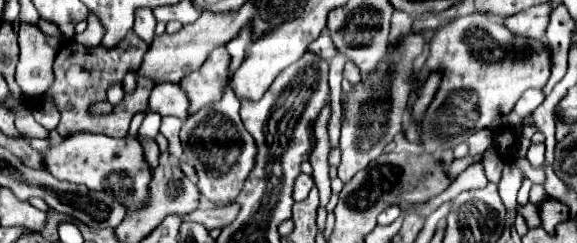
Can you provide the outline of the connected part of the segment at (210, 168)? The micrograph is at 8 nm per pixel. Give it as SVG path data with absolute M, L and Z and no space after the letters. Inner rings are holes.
M250 24L234 40L226 44L226 50L230 54L230 64L228 64L228 78L222 90L222 98L212 104L206 104L204 108L188 116L180 132L182 148L188 150L188 156L194 156L194 164L198 172L198 188L202 196L218 206L228 206L240 194L244 180L248 178L248 174L252 172L256 164L256 154L258 154L254 138L246 132L240 120L240 114L238 114L240 102L234 90L230 88L230 80L236 68L240 68L240 64L244 62L248 44L250 44Z

